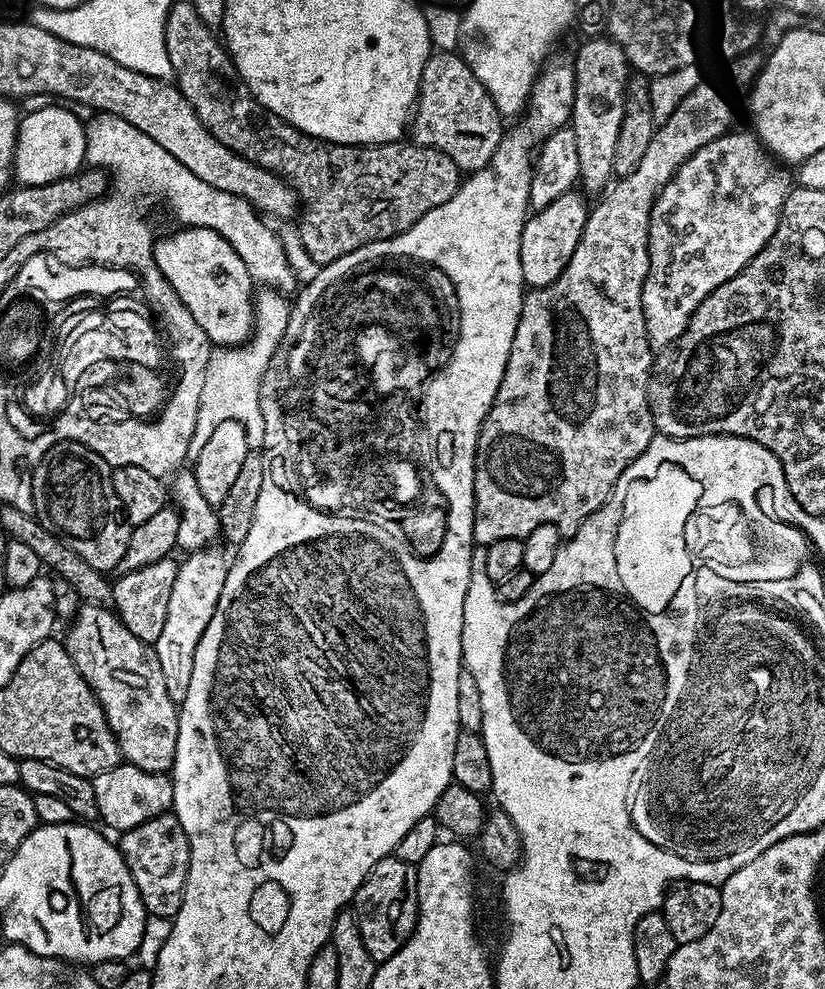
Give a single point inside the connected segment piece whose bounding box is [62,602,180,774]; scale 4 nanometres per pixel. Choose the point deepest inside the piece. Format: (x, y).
(124, 673)

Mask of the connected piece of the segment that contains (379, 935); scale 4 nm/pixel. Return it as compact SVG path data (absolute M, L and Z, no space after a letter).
M395 854L379 860L355 894L354 911L358 918L358 930L362 930L362 943L370 958L383 962L398 954L398 950L402 950L402 946L410 938L418 918L415 867L402 862Z

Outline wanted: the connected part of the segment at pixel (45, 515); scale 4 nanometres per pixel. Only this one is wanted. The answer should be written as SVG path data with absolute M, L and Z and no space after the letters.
M63 440L49 448L36 463L32 475L32 506L40 525L66 542L66 546L70 546L74 554L82 554L82 558L86 558L86 562L90 562L94 570L108 574L111 573L111 568L119 569L126 554L126 542L130 542L133 525L124 517L118 494L114 494L112 469L101 456L94 454L94 450L77 440Z

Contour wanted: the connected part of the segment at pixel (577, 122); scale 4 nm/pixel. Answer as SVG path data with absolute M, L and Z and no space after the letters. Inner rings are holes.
M607 35L588 38L583 42L585 44L581 46L580 53L574 56L576 93L570 126L578 142L579 187L585 193L600 194L614 180L614 145L618 143L618 130L624 117L624 91L628 85L630 65L622 46Z

